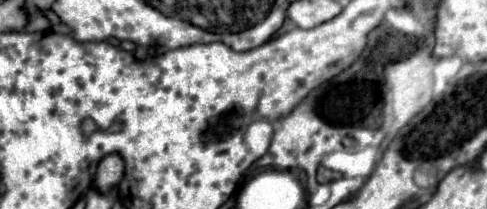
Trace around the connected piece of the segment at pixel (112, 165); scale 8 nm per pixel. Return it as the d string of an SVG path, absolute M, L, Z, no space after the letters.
M110 153L110 155L106 155L98 163L98 171L96 171L94 185L100 191L108 191L114 185L118 185L122 177L124 177L124 159L118 153Z

